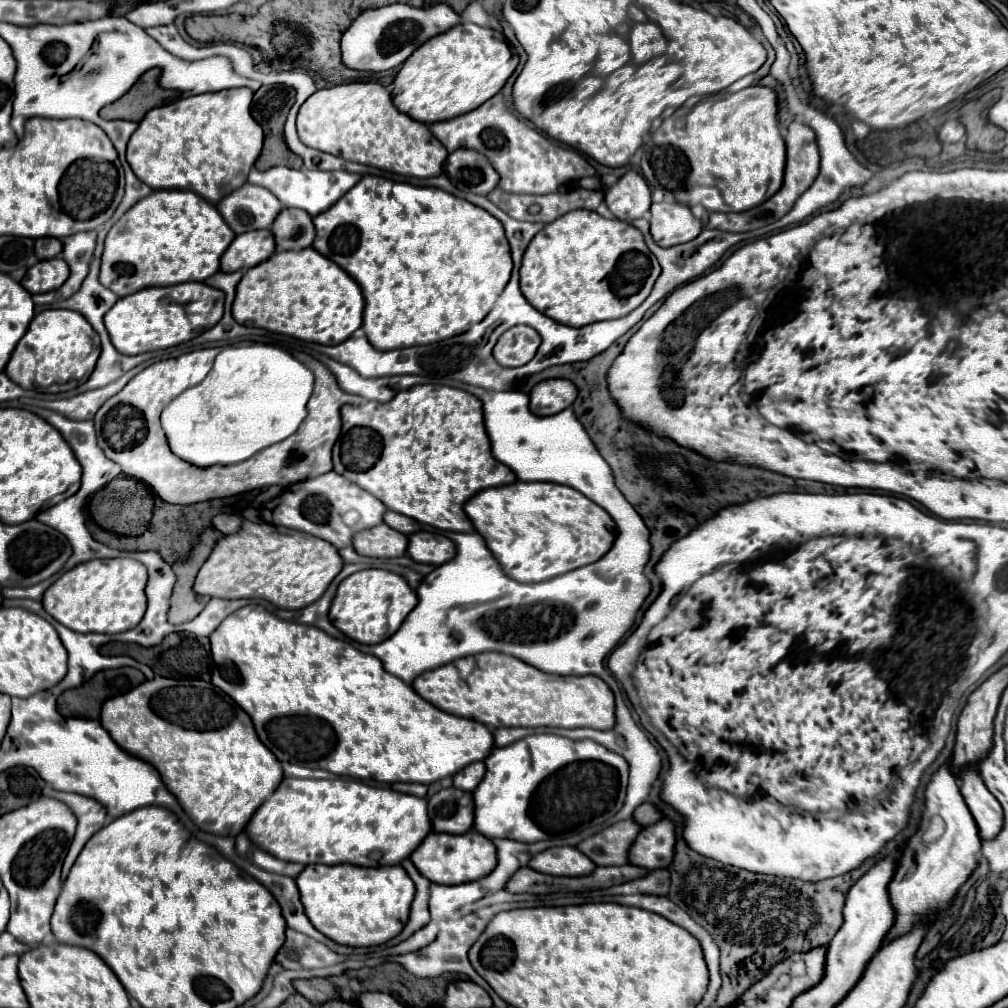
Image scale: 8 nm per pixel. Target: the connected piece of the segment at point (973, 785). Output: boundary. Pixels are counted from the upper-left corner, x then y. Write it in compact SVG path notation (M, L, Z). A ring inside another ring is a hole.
M968 769L960 777L960 793L964 793L964 801L968 801L968 809L976 817L980 837L992 839L1002 829L1002 807L986 789L978 769Z

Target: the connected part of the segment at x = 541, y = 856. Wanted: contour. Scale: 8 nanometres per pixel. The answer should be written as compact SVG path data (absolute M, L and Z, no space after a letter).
M550 847L534 855L528 863L532 869L560 869L560 871L540 871L554 877L582 877L596 869L596 865L584 857L576 847Z

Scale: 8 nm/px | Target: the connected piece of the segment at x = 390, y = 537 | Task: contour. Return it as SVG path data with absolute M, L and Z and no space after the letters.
M380 523L374 529L356 533L352 547L356 553L366 557L402 557L408 547L408 537L394 531L386 523Z

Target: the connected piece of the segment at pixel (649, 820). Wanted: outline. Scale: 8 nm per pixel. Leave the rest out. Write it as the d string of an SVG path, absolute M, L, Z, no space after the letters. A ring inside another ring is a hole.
M646 801L646 803L642 803L636 811L634 811L634 821L636 823L640 823L642 827L648 827L648 825L654 825L656 821L660 821L662 819L662 813L650 803L650 801Z

